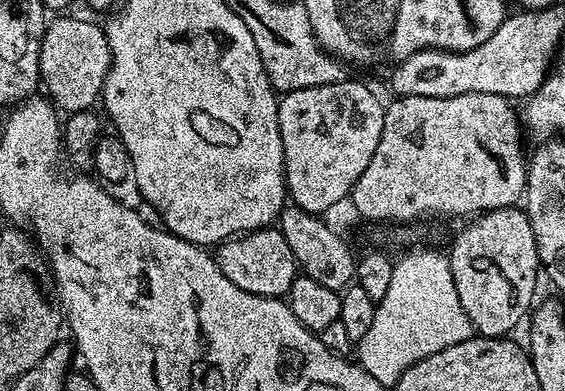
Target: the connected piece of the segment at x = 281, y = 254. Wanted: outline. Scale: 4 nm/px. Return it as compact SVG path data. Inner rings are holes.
M278 227L258 228L242 236L232 236L218 245L213 256L220 276L240 292L257 294L260 298L286 297L289 286L293 286L297 275L297 263L288 243Z

